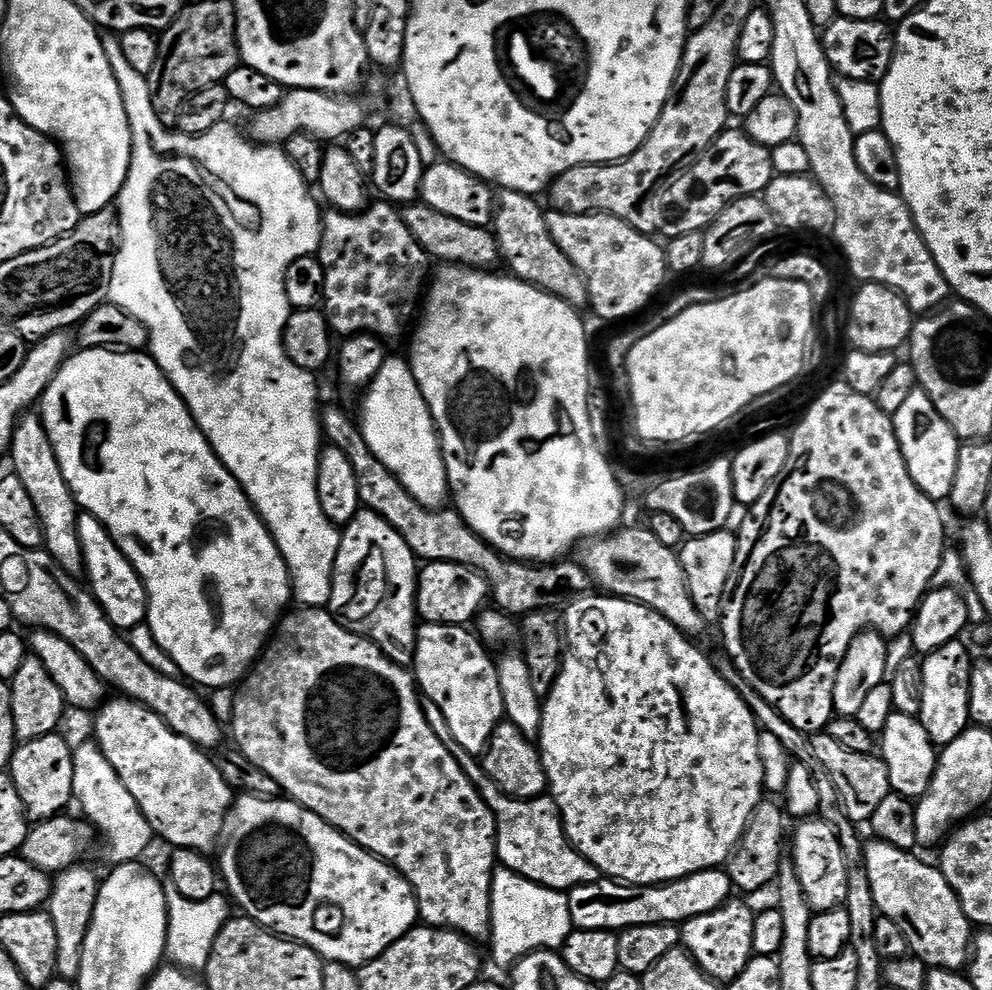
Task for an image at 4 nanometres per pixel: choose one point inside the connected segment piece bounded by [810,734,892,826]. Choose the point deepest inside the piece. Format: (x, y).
(861, 780)

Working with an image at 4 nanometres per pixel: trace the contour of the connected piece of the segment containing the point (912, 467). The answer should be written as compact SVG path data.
M917 390L906 398L906 402L902 402L902 407L892 417L892 425L906 462L906 470L910 470L910 478L918 490L922 490L922 494L931 500L947 501L950 486L954 486L954 469L958 467L958 450L962 443L954 434L950 422L938 414L934 402L930 402L923 390Z

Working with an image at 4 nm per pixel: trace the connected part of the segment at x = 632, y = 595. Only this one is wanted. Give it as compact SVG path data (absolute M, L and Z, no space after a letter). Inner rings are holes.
M648 526L623 528L583 545L582 565L589 581L595 587L597 584L601 593L645 604L650 610L662 614L662 618L666 618L689 638L702 635L706 621L690 598L677 549L658 542Z

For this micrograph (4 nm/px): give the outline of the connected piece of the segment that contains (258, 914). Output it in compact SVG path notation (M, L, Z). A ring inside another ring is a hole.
M240 794L232 801L232 807L228 819L224 822L224 828L218 837L218 876L228 889L227 895L231 903L240 907L239 911L255 924L261 924L277 936L283 936L285 940L296 940L300 944L310 946L325 962L334 964L347 964L349 968L361 969L374 958L378 958L398 938L402 938L411 928L417 927L420 911L416 905L416 893L413 892L410 882L401 876L395 868L391 868L384 860L379 860L374 854L370 854L364 848L354 847L352 839L344 836L336 828L331 828L325 820L318 818L310 810L306 810L297 800L291 798L265 798L251 794Z

